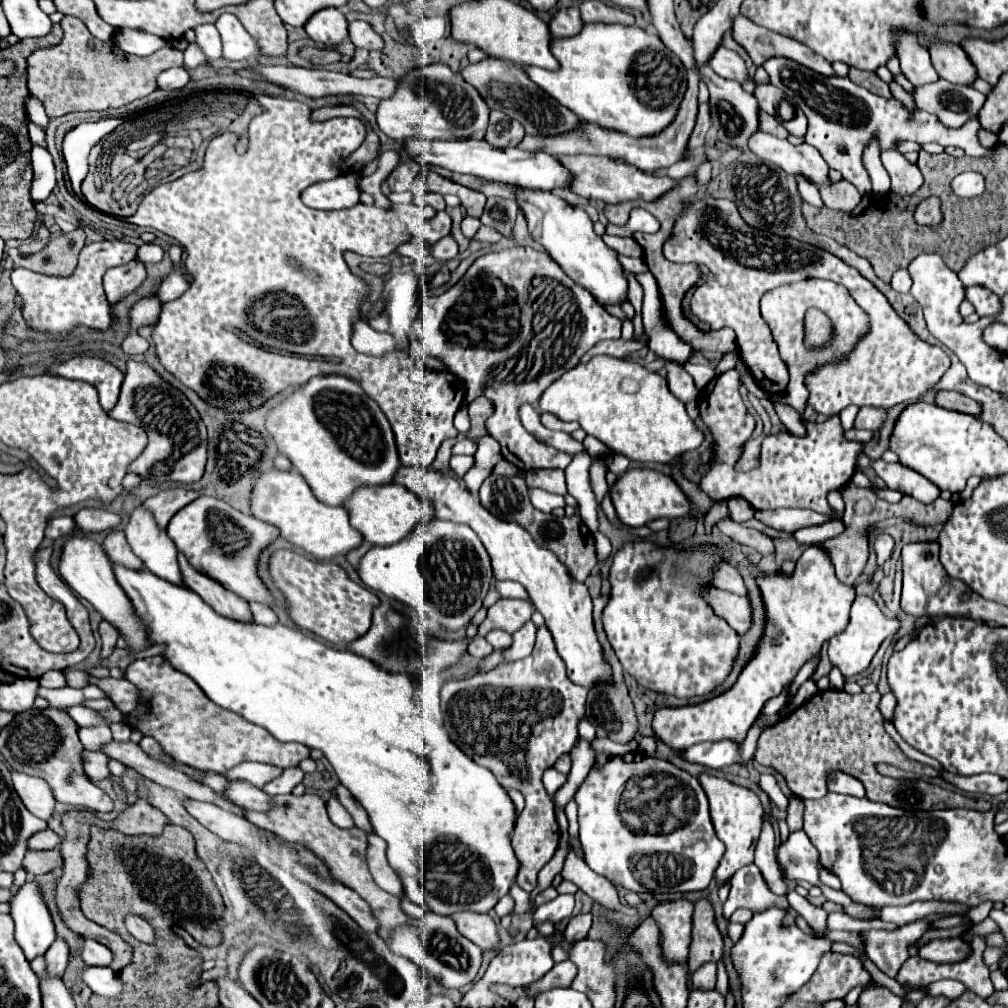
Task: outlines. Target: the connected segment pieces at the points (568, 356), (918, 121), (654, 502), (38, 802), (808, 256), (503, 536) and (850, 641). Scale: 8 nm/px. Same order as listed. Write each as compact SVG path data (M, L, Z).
M523 246L489 252L477 258L455 286L451 286L441 296L431 296L431 302L423 304L423 316L419 318L423 326L415 324L417 340L407 352L415 358L437 358L447 366L449 372L463 380L463 405L471 404L479 396L485 396L493 402L495 412L491 418L485 420L485 430L501 444L503 458L511 460L511 464L515 464L519 470L565 470L573 456L559 452L553 446L547 446L533 438L519 422L517 408L523 402L535 404L539 400L539 394L543 394L543 390L553 382L553 378L559 378L563 372L579 364L581 356L597 342L607 338L619 338L621 320L607 314L605 308L591 296L591 292L575 284L559 268L559 264L551 260L551 256Z
M769 58L763 68L769 74L771 84L779 86L807 116L809 130L805 136L805 142L815 146L829 168L835 168L843 174L845 180L849 180L861 194L871 192L871 180L867 170L863 168L861 156L873 134L879 136L881 150L895 148L897 140L915 140L919 144L923 142L937 142L943 148L945 146L959 146L965 150L967 156L985 156L989 154L989 148L983 148L977 140L979 132L979 120L969 118L957 132L953 128L947 128L941 124L941 120L935 114L929 114L925 110L921 112L909 112L897 98L881 98L875 94L869 94L869 90L855 86L847 78L835 78L835 76L821 76L789 58Z
M649 468L627 470L611 488L611 498L613 498L619 520L631 528L645 526L647 522L657 518L683 518L691 512L691 504L687 502L685 494L675 484L675 480L671 476L665 476Z
M11 772L13 788L19 794L25 808L41 820L49 820L53 814L55 798L51 798L51 790L47 790L47 782L43 778L27 776L21 772Z
M691 200L683 214L677 216L673 234L663 246L663 256L681 264L705 264L713 272L715 281L701 283L695 288L689 308L701 322L709 324L711 330L733 328L737 332L741 358L761 388L769 394L783 394L789 384L789 372L779 356L771 330L759 312L761 296L791 280L807 278L827 278L843 284L851 292L855 302L871 316L871 332L857 344L857 350L851 352L843 366L825 366L809 378L807 386L811 394L807 404L817 414L833 416L849 404L889 408L901 402L919 402L927 392L937 388L937 382L951 366L943 348L915 336L909 324L893 310L889 300L863 278L859 270L819 246L749 226L743 222L731 200Z
M401 466L393 482L405 486L417 498L427 500L435 510L435 518L463 522L471 526L491 556L495 578L515 580L527 588L533 606L545 616L545 624L553 634L559 656L567 664L567 676L571 682L591 688L595 682L611 678L611 670L603 662L603 650L593 630L593 602L589 588L587 584L577 582L567 566L563 566L563 562L559 562L559 558L551 550L535 544L531 534L517 522L505 522L493 516L481 506L477 494L471 494L463 486L463 482L451 478L449 474L441 474L437 470L421 466Z
M857 596L853 606L851 606L851 620L849 620L849 626L833 636L829 640L829 660L835 668L841 670L843 676L857 676L861 674L863 670L867 670L867 666L871 664L875 652L879 650L881 642L887 638L887 636L895 636L897 630L901 628L899 620L893 620L893 618L887 618L883 614L883 610L879 608L879 604L869 598L869 596Z

